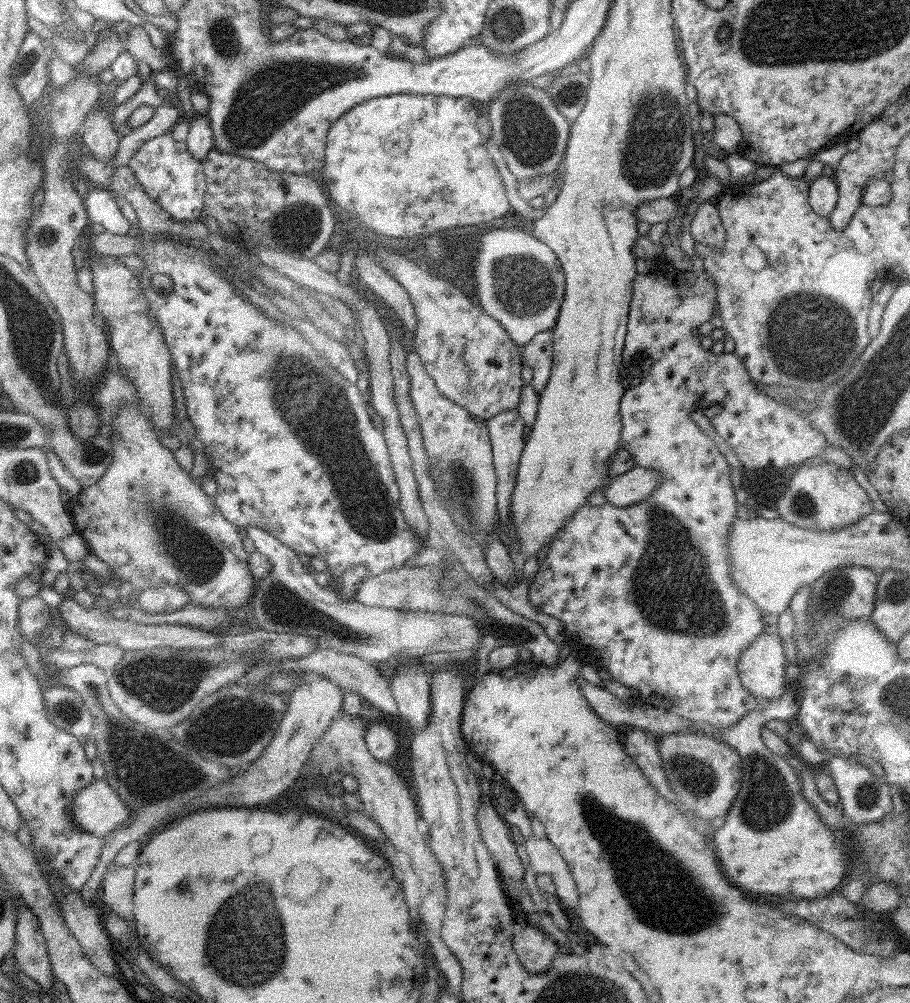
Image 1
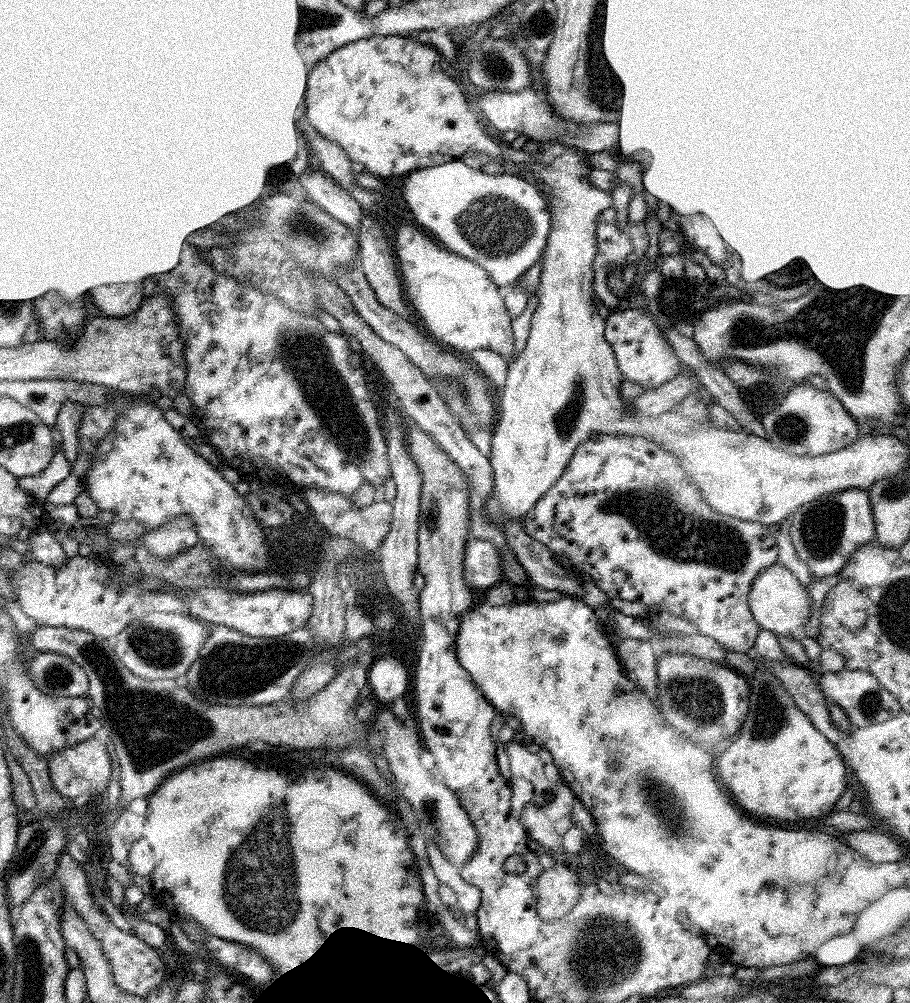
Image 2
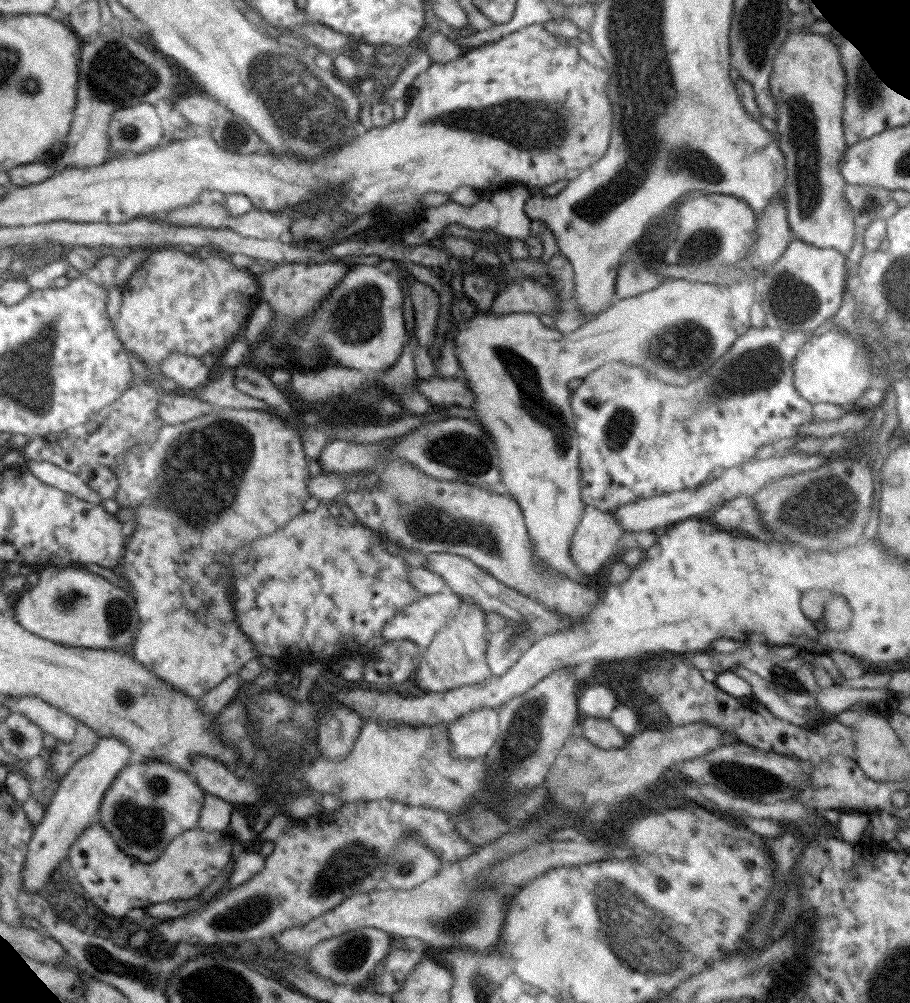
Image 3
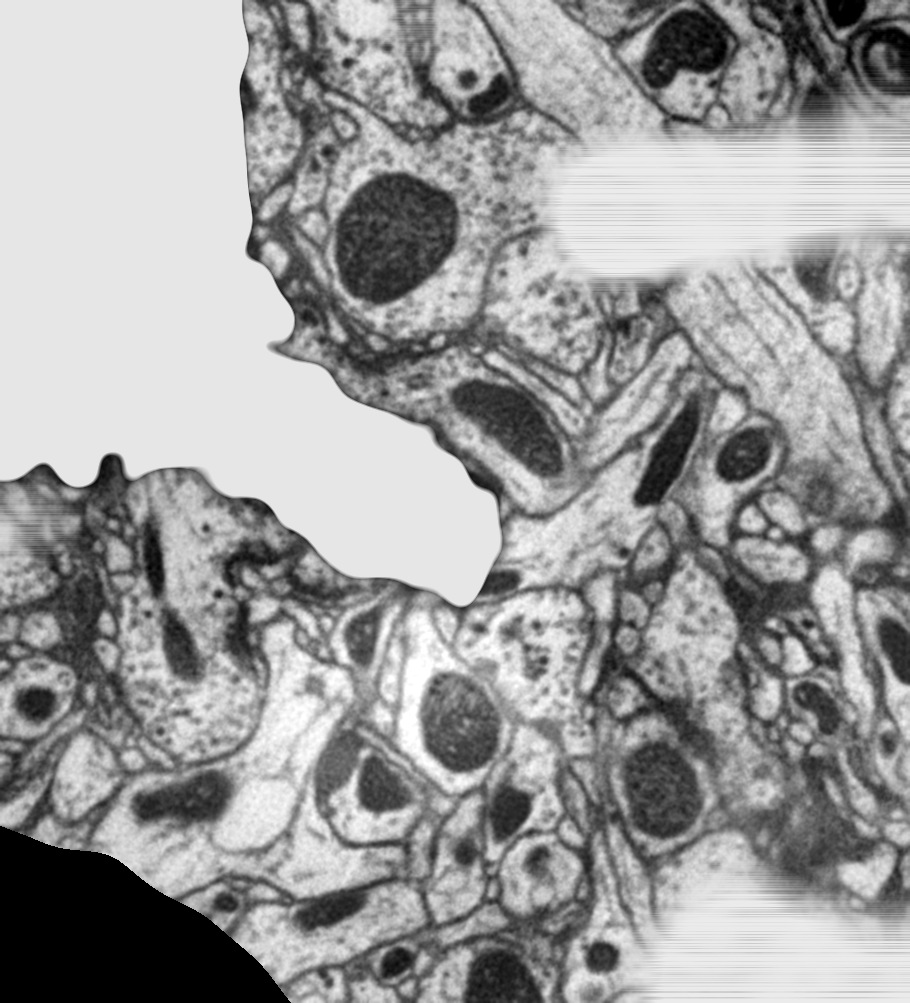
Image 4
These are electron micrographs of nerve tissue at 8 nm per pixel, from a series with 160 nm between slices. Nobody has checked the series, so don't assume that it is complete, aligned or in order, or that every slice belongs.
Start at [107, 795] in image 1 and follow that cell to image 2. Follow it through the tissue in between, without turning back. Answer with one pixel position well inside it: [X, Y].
[77, 773]

